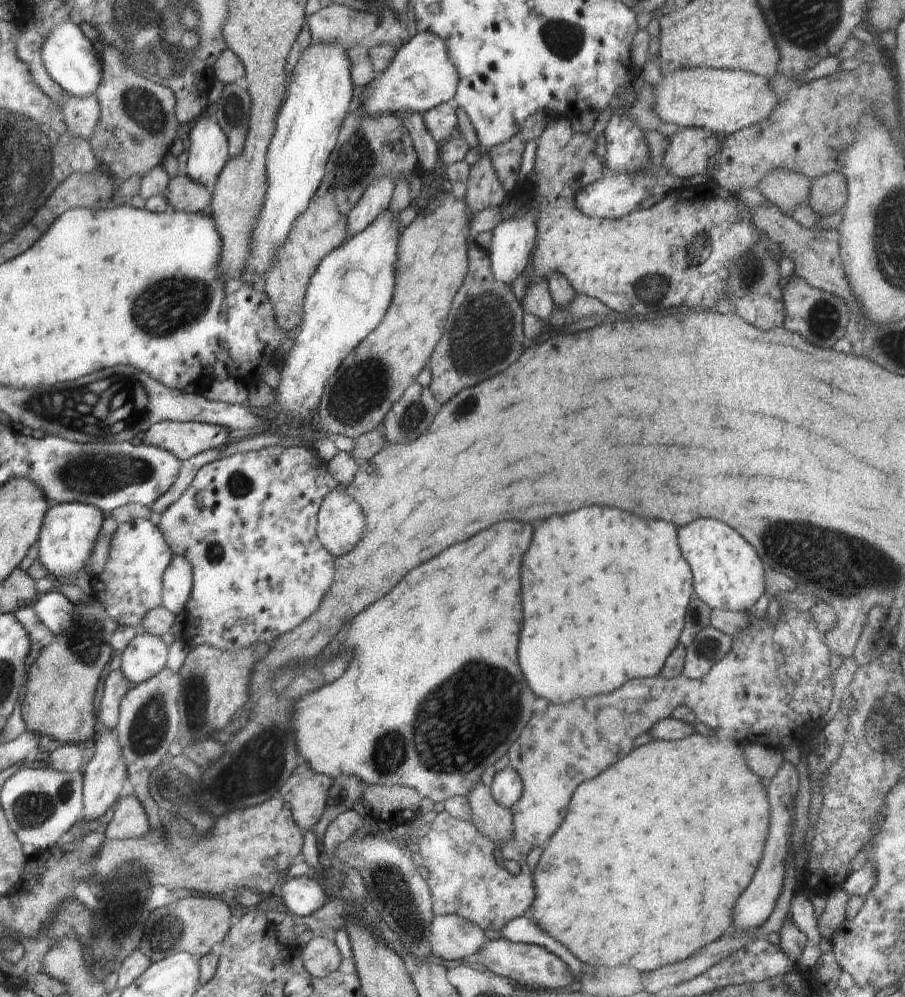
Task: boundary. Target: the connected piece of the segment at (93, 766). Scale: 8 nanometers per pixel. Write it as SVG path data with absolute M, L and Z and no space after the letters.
M102 729L93 744L96 752L92 760L82 768L84 771L84 819L90 821L104 816L110 808L114 807L127 780L126 766L122 759L116 730Z

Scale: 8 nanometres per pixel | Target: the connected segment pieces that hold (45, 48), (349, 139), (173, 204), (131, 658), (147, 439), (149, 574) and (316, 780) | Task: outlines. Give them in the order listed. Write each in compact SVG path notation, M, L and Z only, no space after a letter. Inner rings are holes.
M49 23L40 48L42 62L48 74L61 86L61 88L78 98L97 96L103 84L103 62L94 42L86 38L78 26L74 24Z
M354 104L346 115L335 148L326 160L320 189L333 195L337 212L348 215L356 206L364 192L379 179L387 177L394 184L403 176L408 182L410 197L421 194L422 180L418 174L419 165L408 130L403 126L400 116L366 115L361 104Z
M185 172L169 178L166 200L171 209L186 213L207 212L212 195L210 188L191 180Z
M137 634L123 651L118 670L131 686L136 686L157 676L167 666L168 650L160 637Z
M159 421L142 436L144 445L172 452L180 462L196 454L223 449L229 430L221 425L195 421Z
M151 519L120 523L110 547L104 569L94 577L91 597L102 603L108 616L118 625L134 628L141 624L148 611L161 607L163 575L174 554Z
M299 759L297 768L279 791L292 810L296 825L302 832L311 831L320 821L332 778L317 774L306 761Z

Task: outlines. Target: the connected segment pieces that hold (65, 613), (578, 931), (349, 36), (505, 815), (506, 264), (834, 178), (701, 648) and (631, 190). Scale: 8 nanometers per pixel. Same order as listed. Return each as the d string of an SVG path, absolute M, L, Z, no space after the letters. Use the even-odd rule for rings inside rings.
M58 592L40 594L40 599L30 605L35 616L54 635L61 634L71 628L74 615L74 604Z
M694 733L688 739L681 740L654 739L650 744L633 748L632 752L612 764L600 776L581 783L572 794L562 825L550 838L549 843L543 846L544 852L534 868L535 900L529 909L532 915L531 920L538 924L548 937L562 944L584 965L608 969L625 967L640 972L652 971L685 960L700 948L718 941L732 931L731 913L734 904L750 885L758 869L765 846L764 828L768 834L768 798L764 796L764 788L760 786L758 778L752 774L750 768L747 768L747 762L740 750L742 748L736 746L734 742L720 740L713 734L702 736ZM680 802L684 802L682 806L688 806L688 810L694 812L696 820L680 818ZM608 892L616 894L614 898L616 910L608 910Z
M334 3L330 6L321 8L318 12L308 16L308 30L312 36L311 44L318 42L334 42L340 44L342 48L349 49L356 47L371 49L379 45L392 45L400 48L401 25L399 24L399 15L393 12L393 9L385 9L380 15L370 15L369 13L358 12L352 8L346 8L342 4Z
M479 782L466 798L471 807L469 821L483 836L486 836L488 839L493 839L497 844L512 839L513 825L510 810L508 807L501 806L493 798L489 786L485 786Z
M532 211L521 218L504 220L491 230L489 260L497 280L511 284L531 261L537 236L537 214Z
M838 170L811 180L808 205L816 215L832 215L842 211L846 200L846 180Z
M711 625L705 627L686 648L683 674L690 679L704 677L731 650L733 643L734 637L723 634Z
M605 167L602 177L596 178L575 194L575 208L588 217L616 220L616 218L620 218L620 216L624 216L628 212L640 210L638 207L640 202L653 194L668 194L673 189L681 189L692 183L693 181L690 179L680 179L665 171L655 177L648 173L622 175Z

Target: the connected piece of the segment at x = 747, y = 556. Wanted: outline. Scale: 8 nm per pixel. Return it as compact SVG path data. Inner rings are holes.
M698 518L678 530L682 557L690 566L693 596L711 610L750 612L765 593L764 566L754 548L732 528L712 518Z

